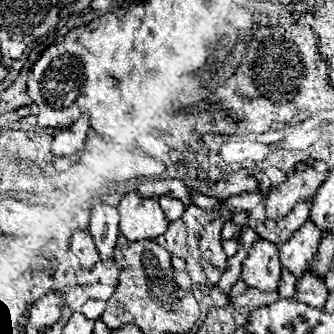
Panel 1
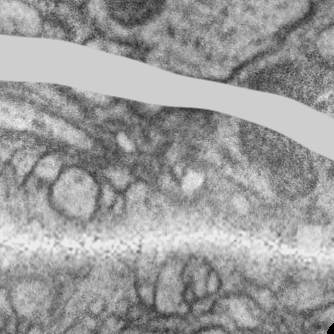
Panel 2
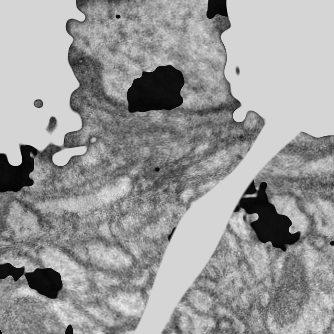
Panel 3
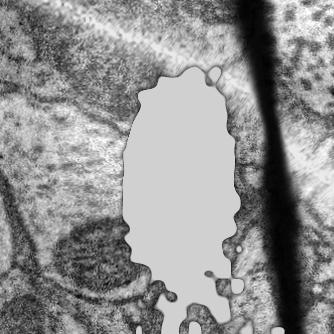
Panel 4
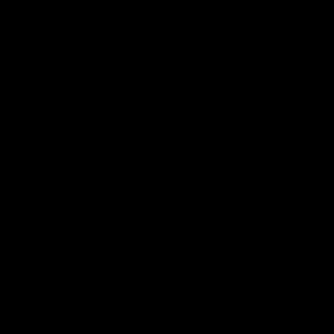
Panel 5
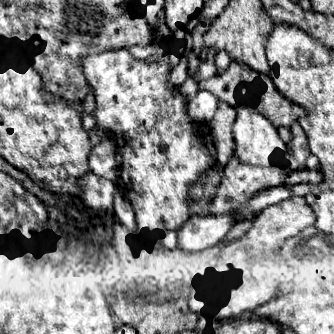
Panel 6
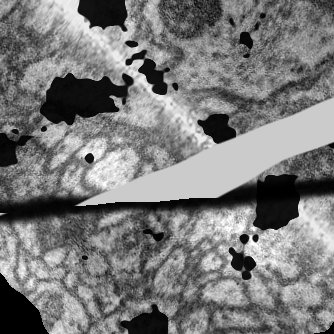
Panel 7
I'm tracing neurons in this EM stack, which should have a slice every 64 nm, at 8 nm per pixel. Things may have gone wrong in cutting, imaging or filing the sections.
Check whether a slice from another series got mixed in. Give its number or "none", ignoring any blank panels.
6

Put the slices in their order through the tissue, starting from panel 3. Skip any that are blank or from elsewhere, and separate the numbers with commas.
3, 1, 7, 2, 4

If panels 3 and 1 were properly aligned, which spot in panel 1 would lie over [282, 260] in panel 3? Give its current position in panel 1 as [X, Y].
[157, 253]

